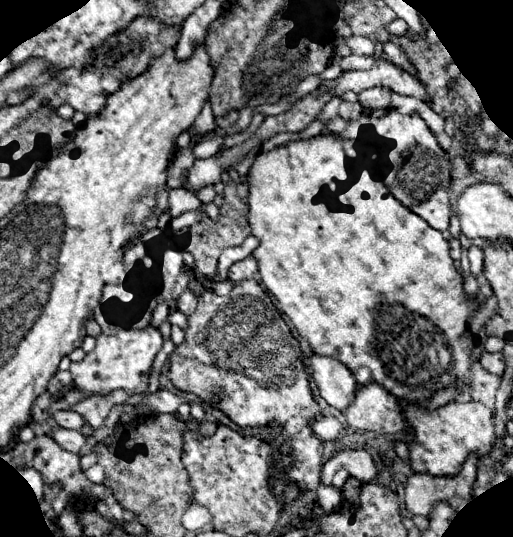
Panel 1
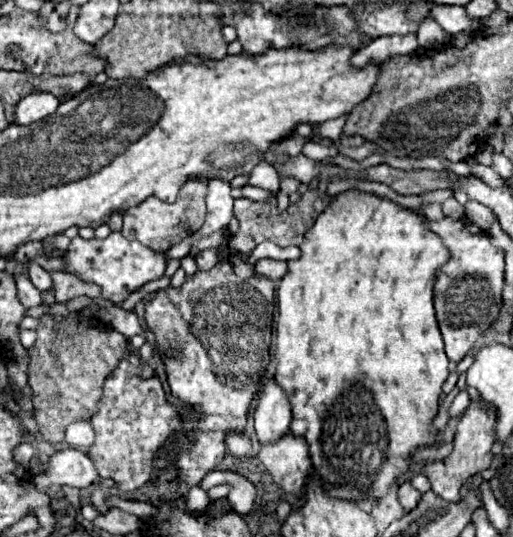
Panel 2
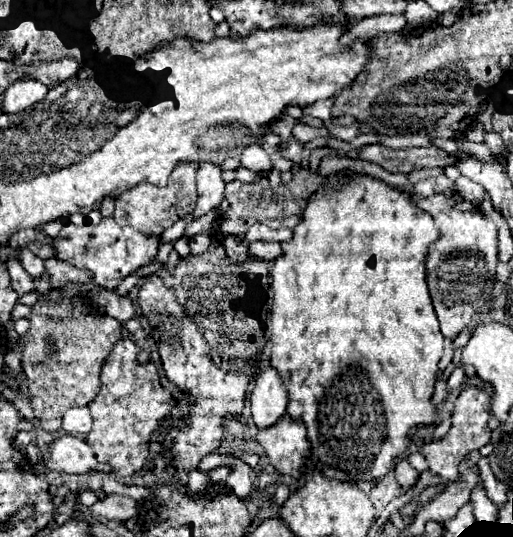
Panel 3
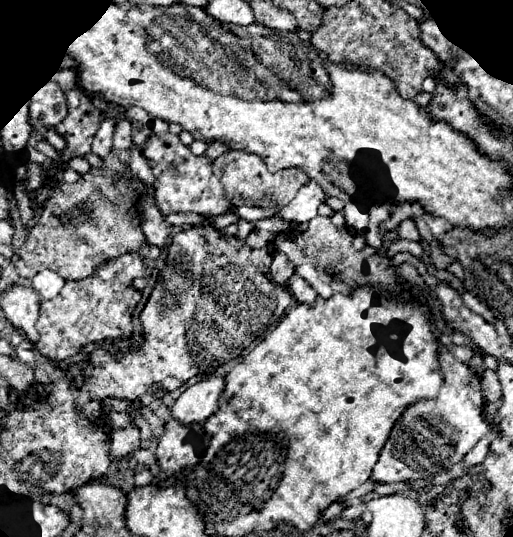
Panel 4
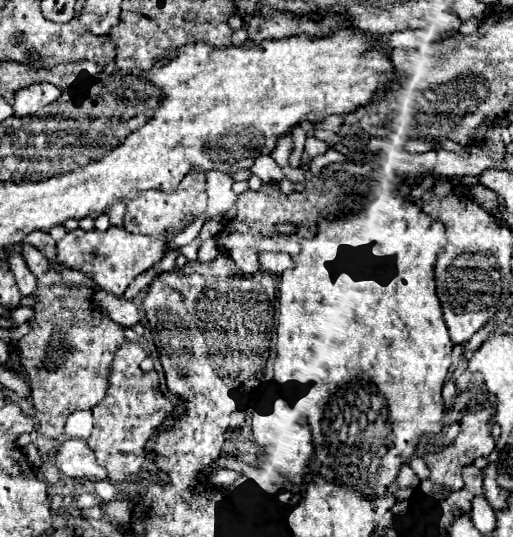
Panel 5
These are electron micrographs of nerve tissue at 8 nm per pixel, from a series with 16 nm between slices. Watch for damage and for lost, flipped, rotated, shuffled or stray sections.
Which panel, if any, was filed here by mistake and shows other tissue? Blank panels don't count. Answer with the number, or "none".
none

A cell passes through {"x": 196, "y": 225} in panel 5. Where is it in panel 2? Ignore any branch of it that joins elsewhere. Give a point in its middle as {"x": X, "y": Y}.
{"x": 181, "y": 250}

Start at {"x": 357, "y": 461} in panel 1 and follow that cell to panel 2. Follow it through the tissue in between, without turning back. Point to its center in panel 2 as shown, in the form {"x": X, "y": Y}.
{"x": 243, "y": 494}

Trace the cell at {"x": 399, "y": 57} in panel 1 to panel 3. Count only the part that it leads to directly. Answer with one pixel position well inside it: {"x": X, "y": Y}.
{"x": 512, "y": 166}

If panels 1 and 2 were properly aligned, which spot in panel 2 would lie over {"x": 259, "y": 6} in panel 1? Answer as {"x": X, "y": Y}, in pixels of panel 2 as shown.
{"x": 446, "y": 71}

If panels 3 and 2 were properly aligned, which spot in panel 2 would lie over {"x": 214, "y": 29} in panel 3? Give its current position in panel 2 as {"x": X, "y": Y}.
{"x": 226, "y": 46}

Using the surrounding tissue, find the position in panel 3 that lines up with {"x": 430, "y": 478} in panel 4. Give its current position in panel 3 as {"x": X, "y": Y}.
{"x": 489, "y": 298}

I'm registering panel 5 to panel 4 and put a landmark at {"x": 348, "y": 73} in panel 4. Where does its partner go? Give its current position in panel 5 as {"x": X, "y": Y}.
{"x": 166, "y": 67}

